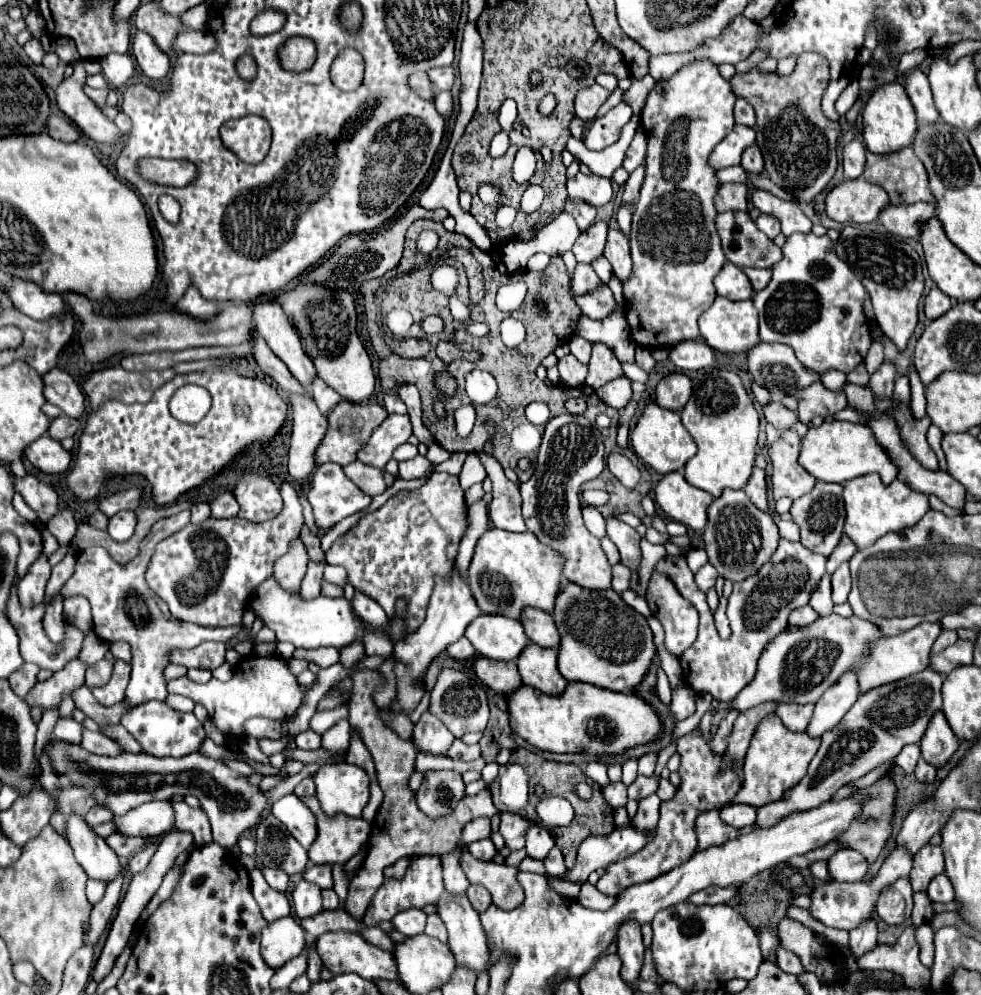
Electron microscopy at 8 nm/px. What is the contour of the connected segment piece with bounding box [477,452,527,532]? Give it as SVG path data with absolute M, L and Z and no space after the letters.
M477 452L477 456L479 454L481 454L481 464L485 466L489 478L493 482L493 500L489 504L489 518L491 518L493 526L495 528L503 528L507 532L523 532L523 530L527 530L527 526L523 522L523 516L521 516L521 494L519 494L519 486L515 482L507 480L501 464L493 456L487 456L487 452Z

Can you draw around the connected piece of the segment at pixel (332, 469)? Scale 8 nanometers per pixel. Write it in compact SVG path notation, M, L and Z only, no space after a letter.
M321 464L313 472L307 500L313 506L315 522L325 532L345 516L369 506L371 496L363 494L343 472L339 464Z

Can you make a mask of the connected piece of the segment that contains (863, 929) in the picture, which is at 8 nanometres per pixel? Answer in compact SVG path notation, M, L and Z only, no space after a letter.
M867 920L865 924L861 924L859 928L853 928L849 932L849 950L853 954L853 958L863 956L867 950L877 946L877 924L875 920Z

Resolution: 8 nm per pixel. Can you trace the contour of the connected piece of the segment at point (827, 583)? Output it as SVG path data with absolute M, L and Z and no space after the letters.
M823 576L819 582L819 588L813 592L809 606L813 606L821 616L827 616L833 612L833 602L831 602L831 576Z

